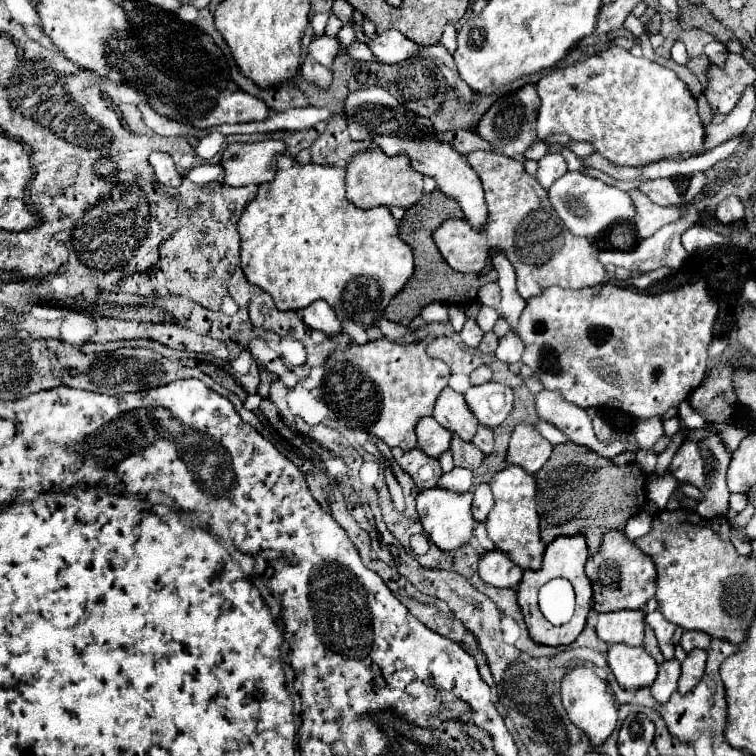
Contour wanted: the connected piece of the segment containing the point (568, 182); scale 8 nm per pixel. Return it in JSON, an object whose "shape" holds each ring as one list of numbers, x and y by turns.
{"shape":[[566,172,548,190,548,200,566,228,576,236,586,236,590,240,598,238,614,222,634,222,634,206,626,192,604,184,582,172]]}

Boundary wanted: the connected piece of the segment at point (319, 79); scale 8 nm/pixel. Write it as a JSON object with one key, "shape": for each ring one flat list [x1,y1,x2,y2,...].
{"shape":[[312,58,304,60,300,74,308,84,314,84,318,90,328,90,332,84,332,72,324,66,318,66]]}

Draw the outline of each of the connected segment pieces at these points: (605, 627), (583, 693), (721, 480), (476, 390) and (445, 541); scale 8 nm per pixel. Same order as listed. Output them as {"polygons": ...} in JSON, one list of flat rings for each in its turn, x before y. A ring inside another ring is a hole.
{"polygons":[[[618,610,598,614,596,634,606,644,624,642,628,646,642,646,646,610]],[[574,666,572,670,568,670,560,682,560,694,562,694,562,704,570,716,570,720,586,732,586,736,590,738,592,744,602,744,612,730,616,728,616,720,618,720,618,706,614,696,608,692,606,682,602,682,592,668,586,666]],[[694,428,688,432,688,438,684,440,684,444,680,446,680,450,676,452,670,464,670,472,674,474,676,480,690,482,702,492,702,500,698,500,698,506,696,506,696,512,702,518,714,520,714,518,726,518,728,514,730,492,726,488,726,470,730,464,730,454,732,452,726,448,718,432,714,432,712,428,700,428,700,430]],[[486,382,466,390,464,394,470,410,476,414,480,424,498,426,506,420,512,410,512,390,500,382]],[[438,486,420,490,420,494,416,498,416,508,418,508,420,522,424,526,424,532,440,550,454,550,468,542,468,538,474,530,474,518,472,518,470,506,472,506,472,492,460,494,460,492,438,488]]]}

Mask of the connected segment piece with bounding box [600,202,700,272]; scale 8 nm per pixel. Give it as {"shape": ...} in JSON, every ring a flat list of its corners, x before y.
{"shape":[[700,202,690,204,690,206,684,210,682,218,678,218,676,222,672,222,672,224,660,228,654,236,650,236,650,238,646,238,646,240,640,240,634,250,602,250,602,252,600,252,602,264,608,264,608,262,610,262,610,264,622,266,622,268,626,268,626,270,630,270,630,272,634,272,634,270,648,272,648,270,656,270,656,268,660,268,660,266,680,268,680,266,684,264,686,256,688,256,686,250,684,250,684,246,682,246,682,242,680,242,680,236,682,236,682,232,686,232,688,228,692,228,692,226,698,222,698,204,700,204]]}

